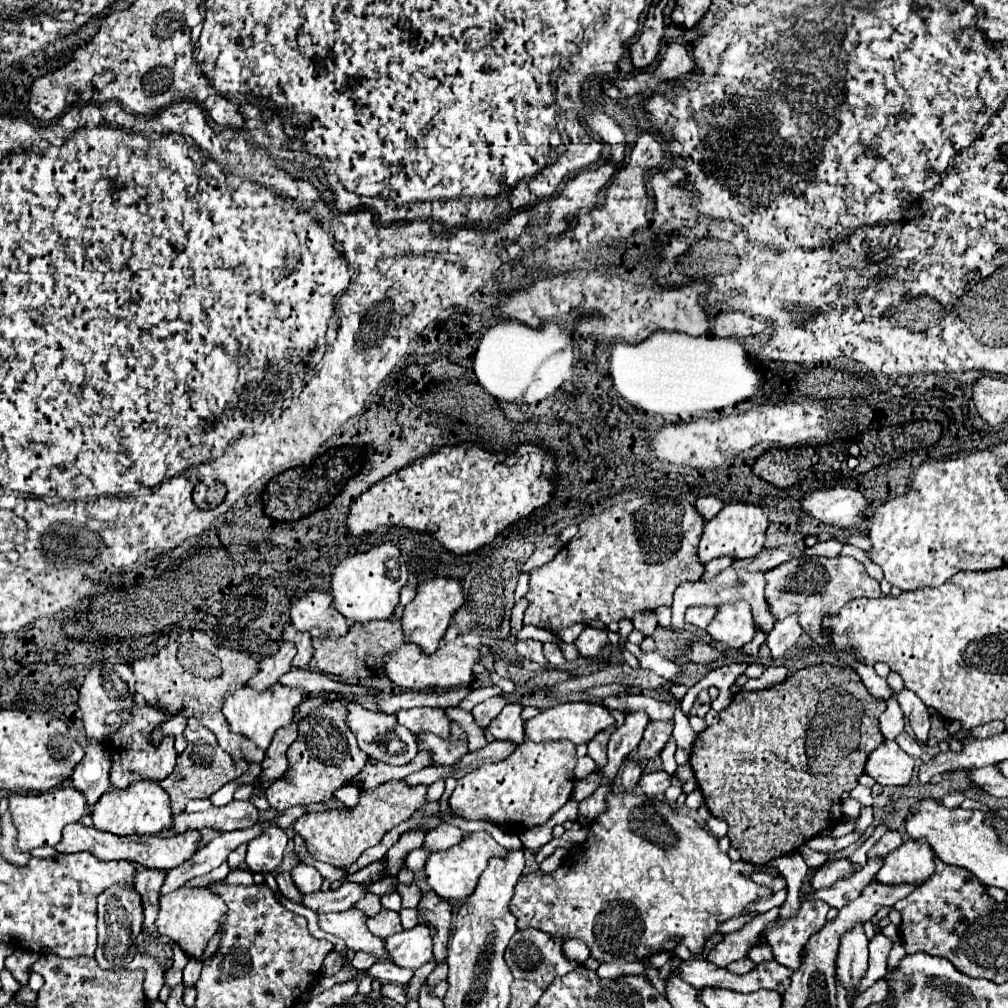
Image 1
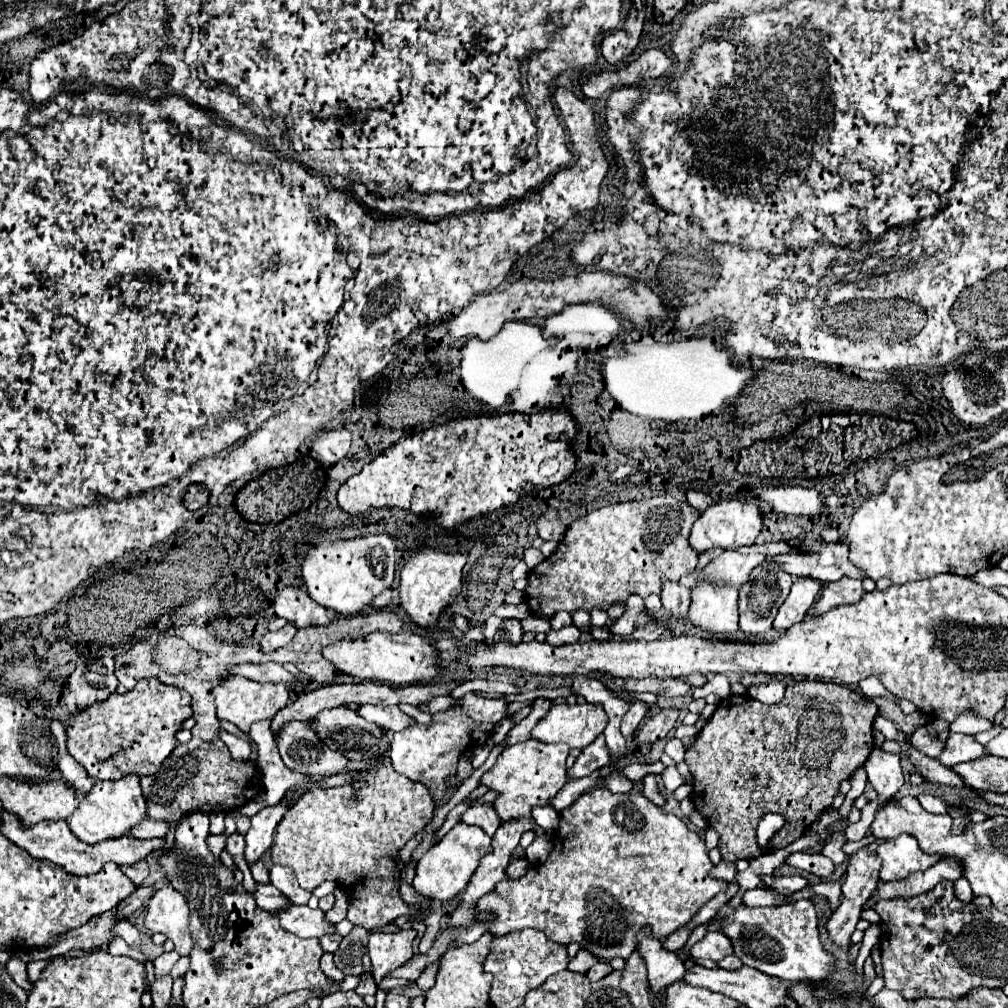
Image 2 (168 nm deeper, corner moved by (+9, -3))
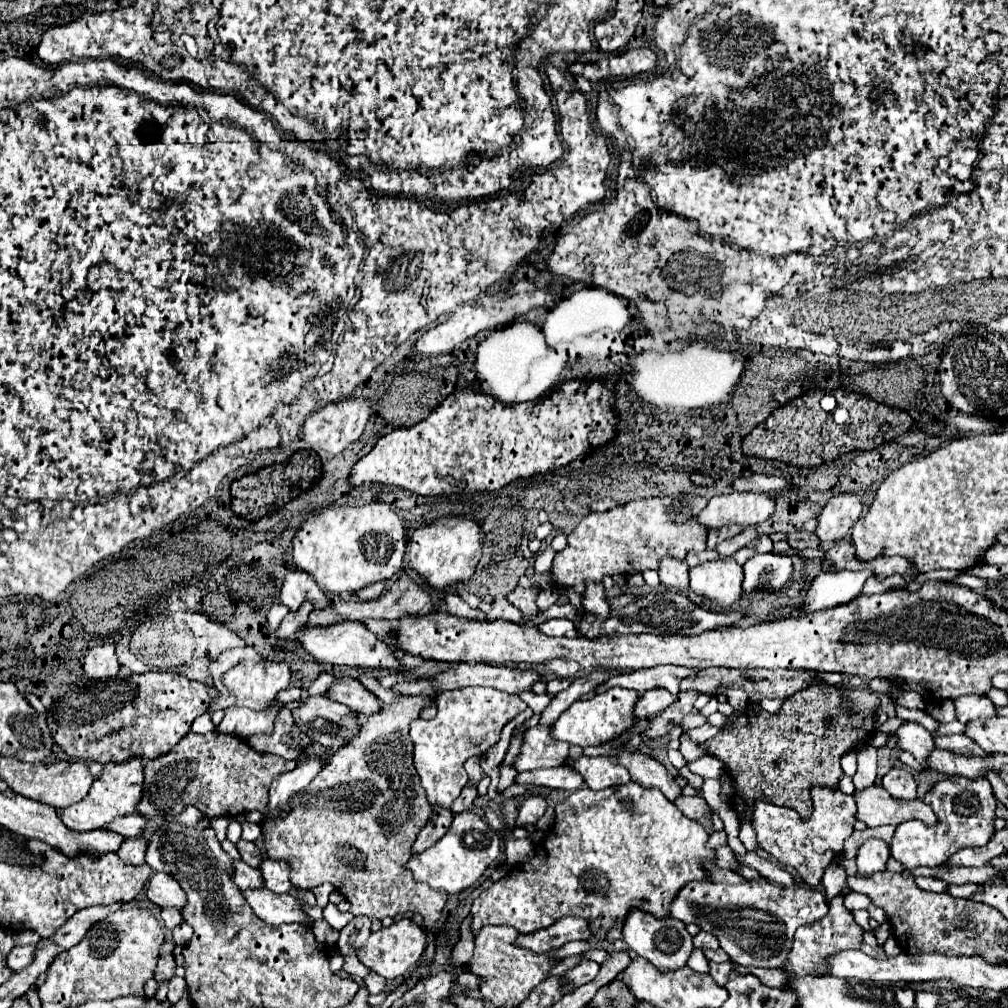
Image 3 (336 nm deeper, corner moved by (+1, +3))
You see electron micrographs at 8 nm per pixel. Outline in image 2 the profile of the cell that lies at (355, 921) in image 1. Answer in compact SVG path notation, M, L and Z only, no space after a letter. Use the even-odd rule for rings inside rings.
M289 906L277 914L281 926L299 938L321 938L325 934L335 934L335 924L325 918L323 910L311 910L309 906Z

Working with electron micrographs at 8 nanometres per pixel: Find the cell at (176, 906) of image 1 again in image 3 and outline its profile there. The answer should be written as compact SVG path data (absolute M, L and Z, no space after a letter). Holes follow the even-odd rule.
M155 872L147 884L147 898L157 904L159 908L167 908L167 906L175 906L175 908L183 908L185 906L185 894L181 890L181 886L177 884L177 880L173 880L171 876L163 874L163 872Z

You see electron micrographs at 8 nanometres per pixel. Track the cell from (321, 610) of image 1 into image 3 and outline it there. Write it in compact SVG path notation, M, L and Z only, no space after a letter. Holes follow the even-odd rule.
M293 570L285 576L279 598L289 610L297 610L305 600L313 602L315 608L325 608L329 604L327 596L321 592L317 582L303 570Z

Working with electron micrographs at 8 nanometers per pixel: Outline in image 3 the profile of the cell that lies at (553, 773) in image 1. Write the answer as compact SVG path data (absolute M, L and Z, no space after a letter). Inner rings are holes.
M539 724L525 732L521 754L517 756L515 766L517 772L561 766L567 756L569 756L569 744L551 738L551 726Z

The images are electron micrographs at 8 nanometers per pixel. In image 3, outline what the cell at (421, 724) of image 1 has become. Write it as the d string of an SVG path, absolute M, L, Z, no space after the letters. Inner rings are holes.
M337 676L327 690L327 696L361 714L377 714L381 710L377 696L373 696L359 680L351 676Z

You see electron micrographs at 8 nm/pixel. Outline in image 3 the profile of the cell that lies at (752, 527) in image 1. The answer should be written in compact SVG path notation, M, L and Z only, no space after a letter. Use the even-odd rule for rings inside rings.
M731 492L713 496L705 510L699 514L699 522L709 528L725 524L755 526L765 522L775 510L775 498L755 492Z

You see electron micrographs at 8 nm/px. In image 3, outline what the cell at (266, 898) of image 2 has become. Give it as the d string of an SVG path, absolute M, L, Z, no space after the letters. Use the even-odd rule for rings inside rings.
M233 860L233 882L241 890L247 890L247 888L263 888L263 878L261 878L259 870L247 866L241 860Z

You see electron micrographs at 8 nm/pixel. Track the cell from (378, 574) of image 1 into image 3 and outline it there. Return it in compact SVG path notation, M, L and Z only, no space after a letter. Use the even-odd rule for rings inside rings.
M371 502L363 506L327 506L301 524L297 534L291 538L291 546L297 568L311 574L323 590L331 594L353 594L367 584L387 580L401 570L405 528L385 502ZM345 542L349 548L341 550Z

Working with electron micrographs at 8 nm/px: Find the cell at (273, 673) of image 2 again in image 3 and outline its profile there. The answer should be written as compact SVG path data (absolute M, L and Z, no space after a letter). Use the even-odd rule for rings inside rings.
M245 646L245 648L235 648L235 650L227 650L227 652L221 652L211 664L209 664L209 672L211 672L211 678L213 678L213 685L219 691L220 698L227 698L229 696L227 688L222 683L222 676L233 668L237 662L241 660L253 660L253 662L265 662L265 658L261 658L251 646Z

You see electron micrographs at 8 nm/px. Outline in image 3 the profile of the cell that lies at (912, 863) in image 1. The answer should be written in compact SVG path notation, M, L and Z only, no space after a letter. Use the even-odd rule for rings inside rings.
M949 776L945 780L939 780L921 800L933 808L937 824L925 826L919 820L903 822L897 826L895 836L891 840L891 856L909 870L917 866L941 866L943 862L947 862L947 858L951 858L951 854L961 848L987 844L991 834L995 832L997 800L987 778L969 780Z

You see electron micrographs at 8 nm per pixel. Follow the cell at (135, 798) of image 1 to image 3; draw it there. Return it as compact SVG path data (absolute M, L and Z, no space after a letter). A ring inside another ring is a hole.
M129 758L127 762L119 764L105 764L103 774L93 782L89 794L75 802L75 806L67 806L63 810L57 810L63 824L77 832L87 832L95 828L103 828L111 820L119 816L129 816L135 812L135 806L139 804L143 794L143 758Z

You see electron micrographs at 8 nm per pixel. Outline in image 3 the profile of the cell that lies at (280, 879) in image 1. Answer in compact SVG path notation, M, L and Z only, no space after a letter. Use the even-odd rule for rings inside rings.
M239 840L237 842L237 850L239 850L239 854L241 854L241 860L245 862L245 864L249 864L249 866L259 866L259 862L261 862L261 852L257 850L257 846L253 844L253 842L247 842L247 840Z

